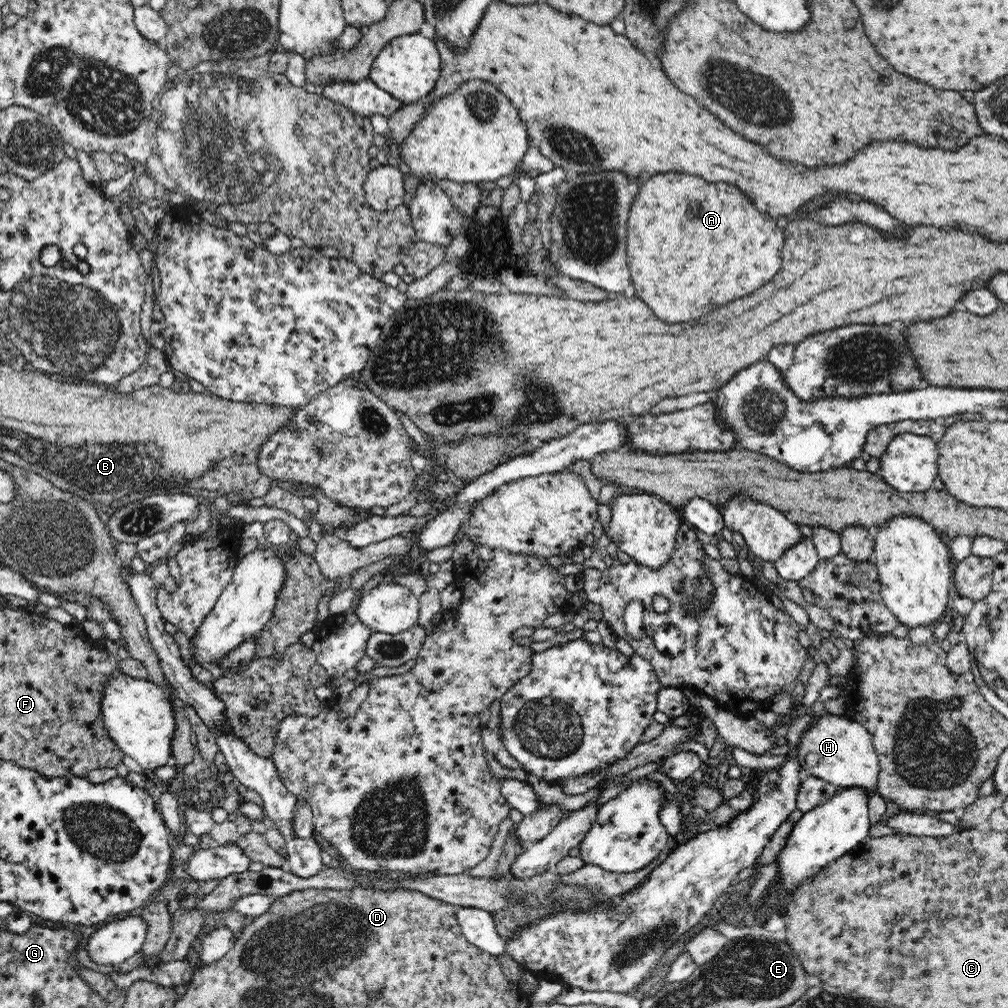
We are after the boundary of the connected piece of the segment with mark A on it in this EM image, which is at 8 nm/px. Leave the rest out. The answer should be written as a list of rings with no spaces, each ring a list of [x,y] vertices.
[[[660,173],[656,176],[644,178],[639,185],[638,194],[634,198],[630,214],[627,220],[627,265],[630,269],[631,282],[636,288],[636,296],[640,300],[644,300],[652,312],[668,324],[676,324],[676,322],[688,322],[688,320],[698,320],[704,314],[736,300],[742,298],[754,290],[758,290],[760,286],[764,286],[766,282],[770,282],[770,278],[776,276],[776,272],[780,270],[780,256],[782,256],[782,246],[784,246],[784,234],[782,230],[776,226],[776,220],[772,220],[766,214],[760,214],[756,210],[756,206],[732,184],[724,184],[724,182],[704,182],[698,176],[686,173]]]

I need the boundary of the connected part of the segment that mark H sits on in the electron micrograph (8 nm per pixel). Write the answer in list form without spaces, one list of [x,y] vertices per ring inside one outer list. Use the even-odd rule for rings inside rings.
[[[824,714],[816,726],[806,729],[800,737],[797,759],[800,768],[838,788],[861,788],[872,793],[880,772],[879,758],[872,737],[859,722],[842,716]]]

